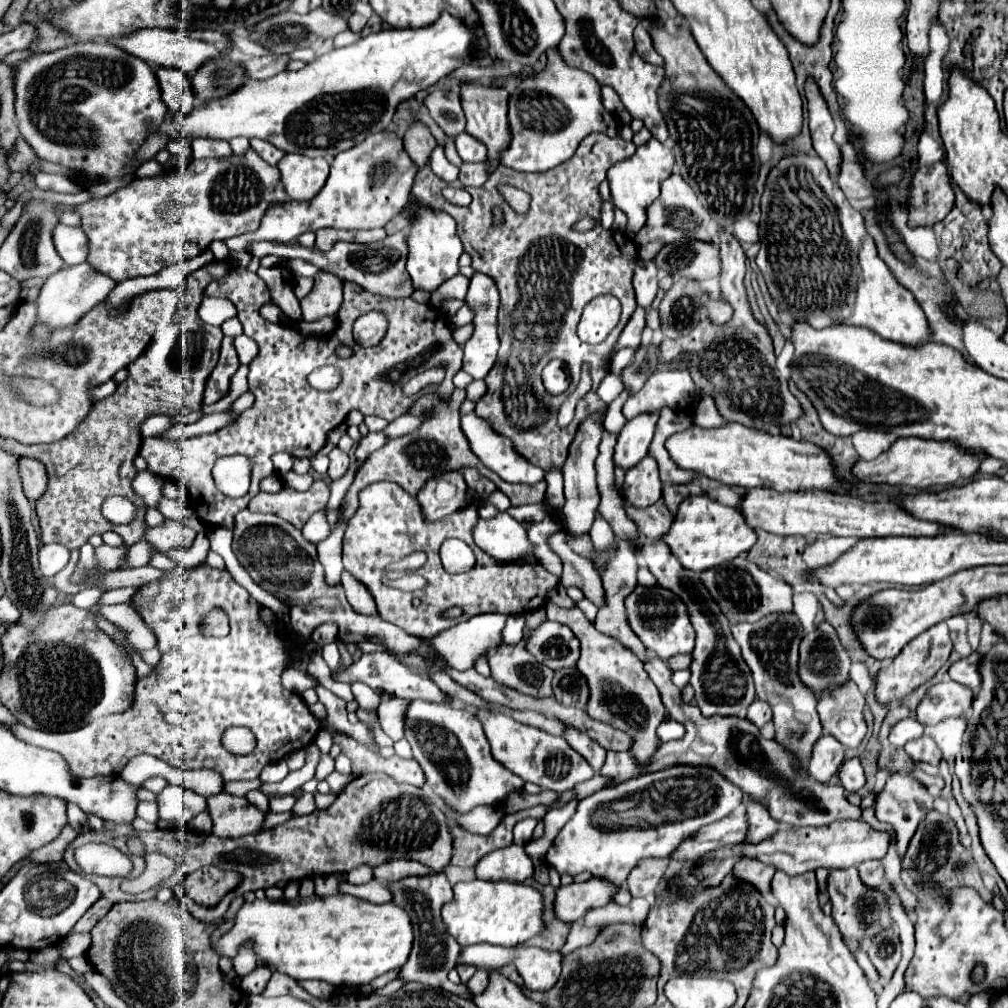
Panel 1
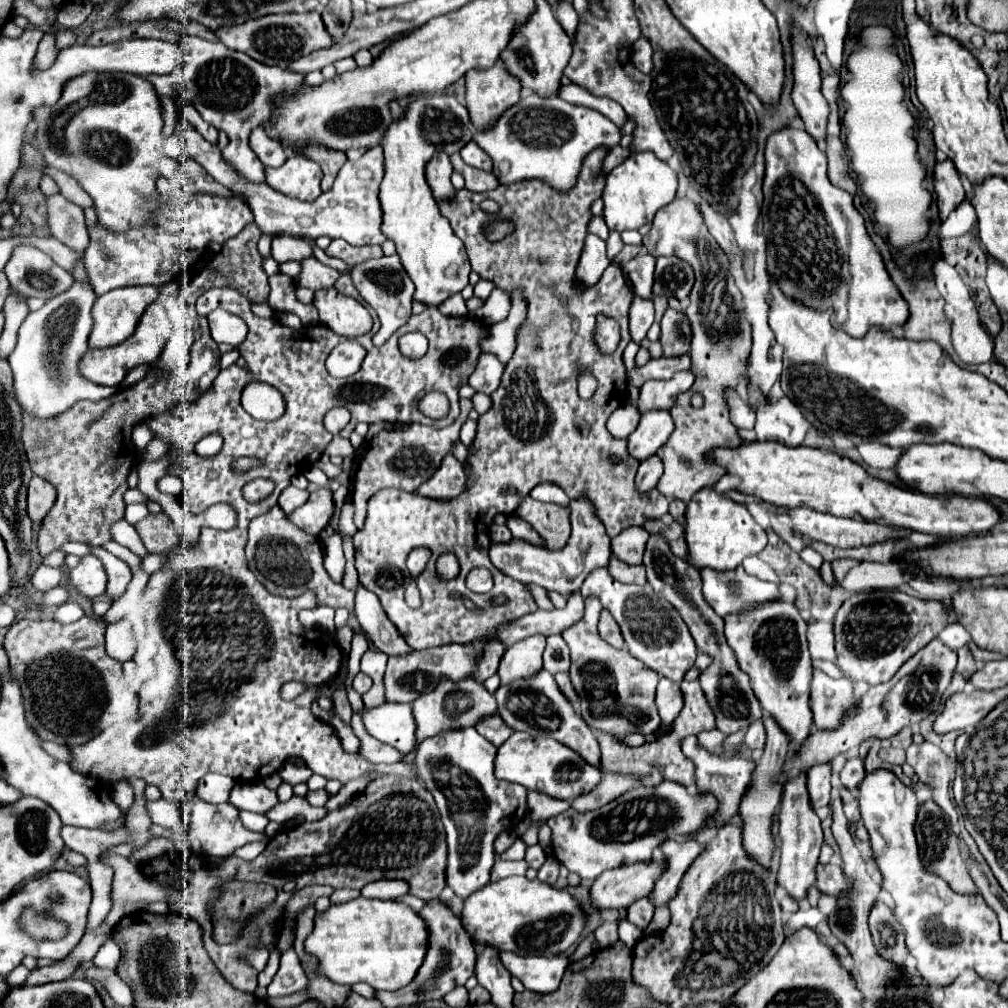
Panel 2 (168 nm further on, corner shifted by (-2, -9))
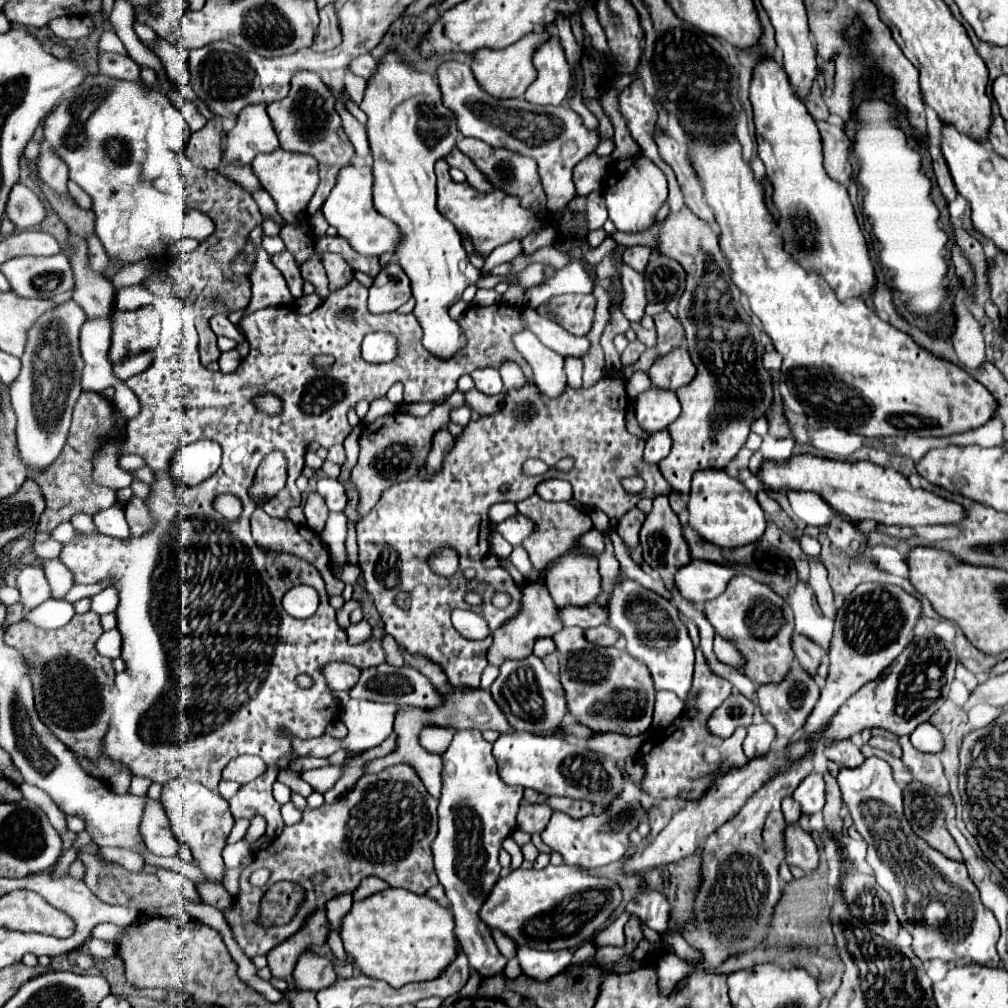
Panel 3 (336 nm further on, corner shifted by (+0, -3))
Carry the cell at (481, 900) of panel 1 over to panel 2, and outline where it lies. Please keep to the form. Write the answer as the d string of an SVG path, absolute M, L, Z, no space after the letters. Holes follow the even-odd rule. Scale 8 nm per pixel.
M510 876L498 882L486 884L486 888L480 888L470 898L464 900L464 908L460 912L460 922L466 930L466 934L482 948L494 946L496 950L508 950L518 952L520 956L556 956L568 950L580 936L586 920L582 910L578 908L578 902L566 892L558 890L556 886L544 884L540 880L528 880L526 876Z

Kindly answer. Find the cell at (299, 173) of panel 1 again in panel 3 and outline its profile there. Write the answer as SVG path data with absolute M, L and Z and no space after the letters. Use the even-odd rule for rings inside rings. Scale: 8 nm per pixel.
M278 148L268 154L258 154L250 166L260 186L274 198L276 210L282 216L282 220L286 224L302 222L306 216L306 206L318 186L318 162L308 154L296 154L296 152L286 152Z

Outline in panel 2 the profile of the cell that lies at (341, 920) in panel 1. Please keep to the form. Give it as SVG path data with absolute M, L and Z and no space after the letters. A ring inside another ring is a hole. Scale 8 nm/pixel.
M358 896L356 900L344 904L332 904L326 912L316 914L314 930L304 942L304 952L318 960L316 972L336 984L352 986L356 982L366 982L376 990L398 990L410 984L410 980L414 978L416 970L424 960L426 944L428 944L426 924L414 910L394 900L370 900Z

